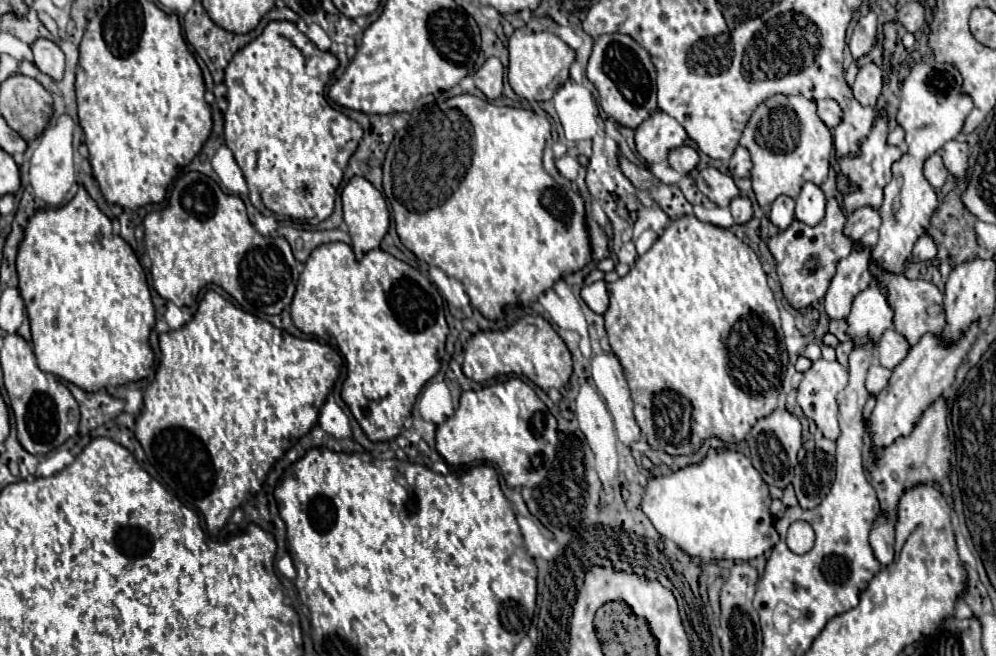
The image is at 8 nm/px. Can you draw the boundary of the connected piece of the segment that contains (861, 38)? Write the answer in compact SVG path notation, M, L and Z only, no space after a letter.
M869 11L867 15L863 15L851 35L851 41L849 41L849 49L851 49L851 55L855 61L863 59L869 55L873 43L877 39L877 15L875 11Z

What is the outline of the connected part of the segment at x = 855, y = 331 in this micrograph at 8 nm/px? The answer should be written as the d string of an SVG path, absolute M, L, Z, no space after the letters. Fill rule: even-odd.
M877 281L855 297L847 323L847 333L855 343L863 343L865 339L877 341L883 331L893 325L893 311L887 305L885 295L879 291Z

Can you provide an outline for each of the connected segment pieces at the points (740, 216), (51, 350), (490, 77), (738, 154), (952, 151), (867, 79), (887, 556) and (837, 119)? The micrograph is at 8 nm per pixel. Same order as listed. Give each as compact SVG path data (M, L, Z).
M743 195L735 197L735 201L731 201L729 209L731 209L731 215L733 215L733 219L735 219L737 225L745 225L745 223L749 223L751 217L753 217L751 201L749 201L747 197L743 197Z
M79 187L77 195L63 207L41 209L29 219L25 239L19 245L17 273L39 369L91 393L109 385L117 387L139 381L149 375L155 361L149 347L149 333L155 327L155 309L145 271L133 249L121 237L113 235L109 217L99 211L97 203L83 187Z
M497 57L485 61L485 65L475 73L475 85L487 95L487 99L497 99L503 93L503 65Z
M737 147L737 151L729 159L729 171L731 171L731 175L733 177L749 177L751 167L753 167L753 163L751 163L751 157L749 157L747 149Z
M949 141L943 151L943 161L947 171L955 177L955 179L963 179L967 175L969 169L969 145L965 141Z
M865 63L855 79L853 85L853 97L861 103L861 105L869 105L875 107L877 99L881 95L881 69L875 63Z
M881 515L873 523L869 543L873 547L873 555L879 561L879 565L881 567L891 565L891 561L893 561L893 543L895 543L895 521Z
M833 99L817 101L817 113L819 113L819 117L823 119L823 123L829 129L835 129L841 123L841 119L843 119L843 111L841 111L839 103L833 101Z

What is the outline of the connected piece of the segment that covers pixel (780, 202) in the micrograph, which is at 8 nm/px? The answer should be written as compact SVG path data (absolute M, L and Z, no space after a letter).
M779 195L771 205L771 223L779 229L787 229L795 219L795 201L787 195Z

